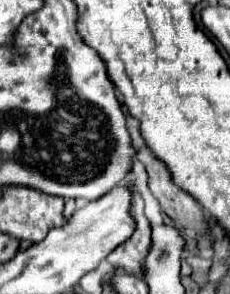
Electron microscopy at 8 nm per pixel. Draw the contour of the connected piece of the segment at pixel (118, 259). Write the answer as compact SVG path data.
M134 191L134 219L136 219L136 231L132 233L130 239L126 239L122 245L118 245L108 261L112 263L112 267L118 267L126 273L134 273L134 275L142 275L140 271L140 263L142 257L146 257L146 249L150 245L150 223L144 215L144 201L142 197Z

